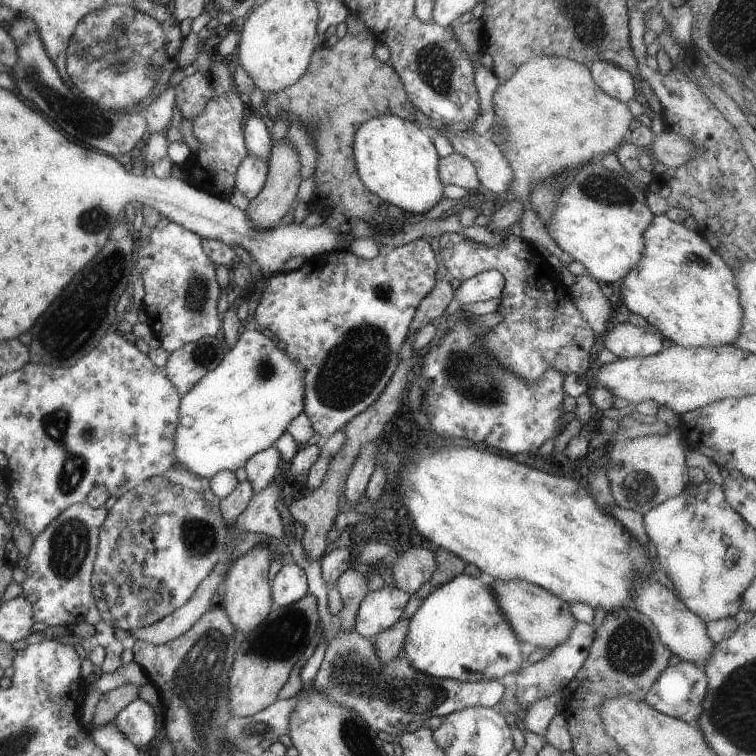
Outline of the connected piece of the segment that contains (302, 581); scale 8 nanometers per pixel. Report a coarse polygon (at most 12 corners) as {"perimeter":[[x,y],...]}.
{"perimeter":[[295,563],[281,566],[270,582],[272,607],[308,594],[306,576]]}

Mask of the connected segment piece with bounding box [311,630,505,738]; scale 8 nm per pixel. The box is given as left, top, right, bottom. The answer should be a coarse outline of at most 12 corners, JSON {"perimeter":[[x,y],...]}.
{"perimeter":[[338,630],[311,680],[377,733],[399,738],[466,707],[497,708],[495,679],[381,665],[372,640]]}

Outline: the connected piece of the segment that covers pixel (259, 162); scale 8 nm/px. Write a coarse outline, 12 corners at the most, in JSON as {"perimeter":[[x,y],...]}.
{"perimeter":[[246,155],[234,190],[251,201],[263,188],[267,161]]}

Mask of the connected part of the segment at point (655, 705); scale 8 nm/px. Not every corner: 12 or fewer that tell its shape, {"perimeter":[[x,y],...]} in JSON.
{"perimeter":[[693,663],[667,666],[644,702],[691,724],[707,678]]}

